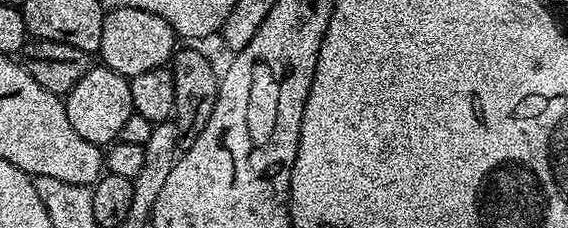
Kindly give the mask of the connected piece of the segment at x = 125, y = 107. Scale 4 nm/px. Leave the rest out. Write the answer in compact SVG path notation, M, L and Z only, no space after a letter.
M104 65L90 66L83 77L64 96L67 109L67 121L75 128L75 133L83 137L83 141L98 145L109 145L120 136L127 117L135 114L131 101L129 79L115 73Z

